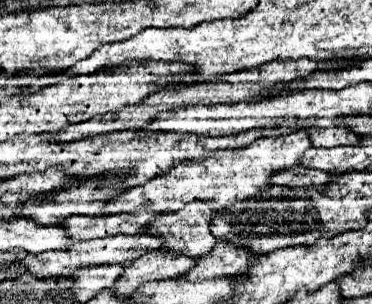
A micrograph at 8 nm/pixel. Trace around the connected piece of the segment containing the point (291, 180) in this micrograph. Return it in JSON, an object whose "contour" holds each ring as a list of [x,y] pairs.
{"contour":[[[294,166],[294,170],[278,170],[278,174],[270,176],[270,184],[288,186],[288,188],[308,188],[314,186],[318,190],[332,178],[332,174],[322,170],[308,170],[304,166]]]}

